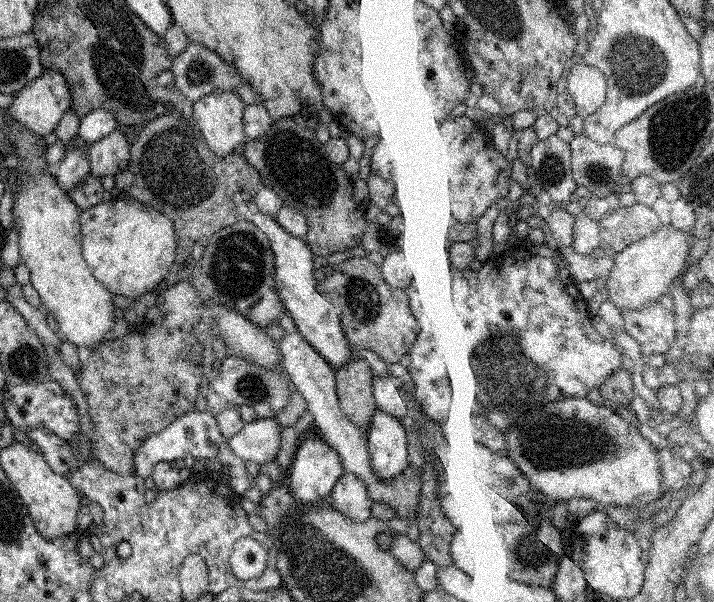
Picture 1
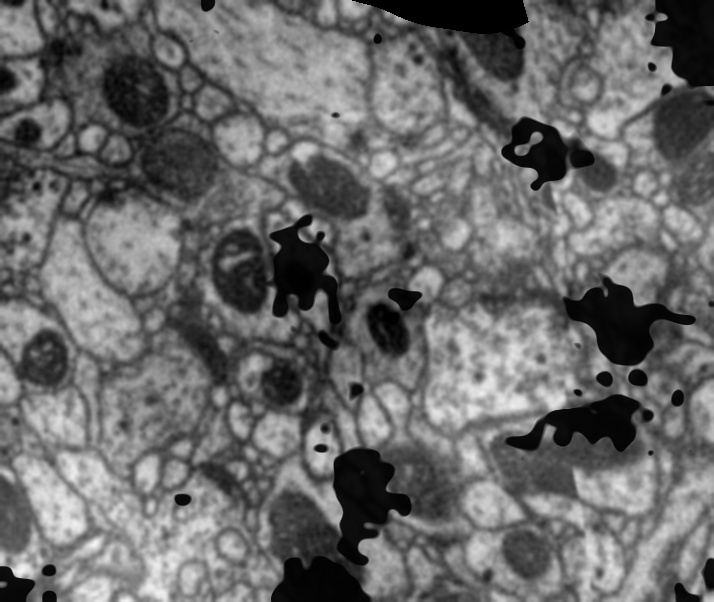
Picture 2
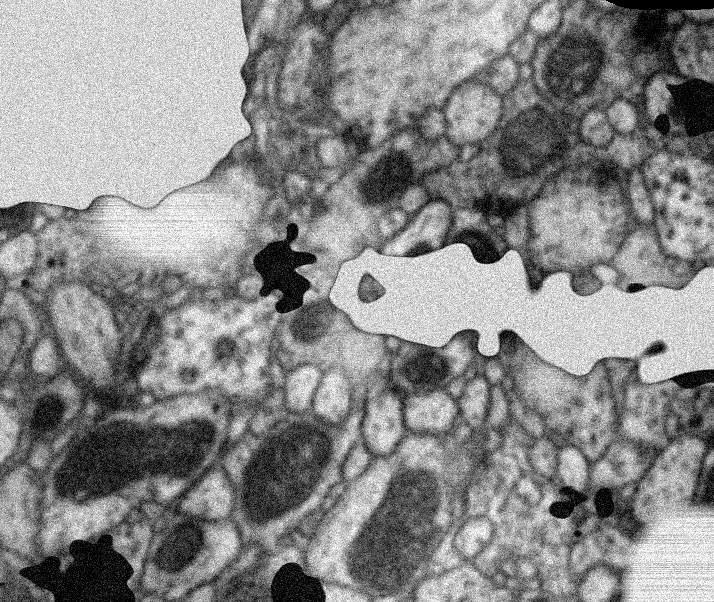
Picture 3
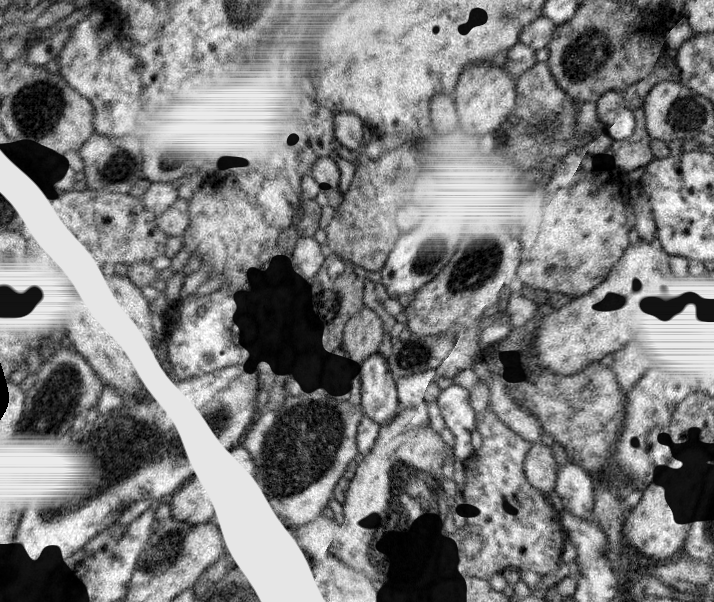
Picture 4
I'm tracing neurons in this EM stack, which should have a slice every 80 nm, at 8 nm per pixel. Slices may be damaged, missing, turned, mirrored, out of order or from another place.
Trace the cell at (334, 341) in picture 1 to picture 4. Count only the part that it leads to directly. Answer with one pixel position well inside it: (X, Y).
(417, 257)

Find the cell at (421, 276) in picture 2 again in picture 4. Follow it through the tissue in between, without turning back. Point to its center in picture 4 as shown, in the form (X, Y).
(306, 254)

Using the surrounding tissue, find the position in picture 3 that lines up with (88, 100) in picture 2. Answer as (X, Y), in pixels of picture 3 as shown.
(630, 70)

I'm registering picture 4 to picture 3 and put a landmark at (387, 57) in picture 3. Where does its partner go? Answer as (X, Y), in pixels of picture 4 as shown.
(399, 42)

